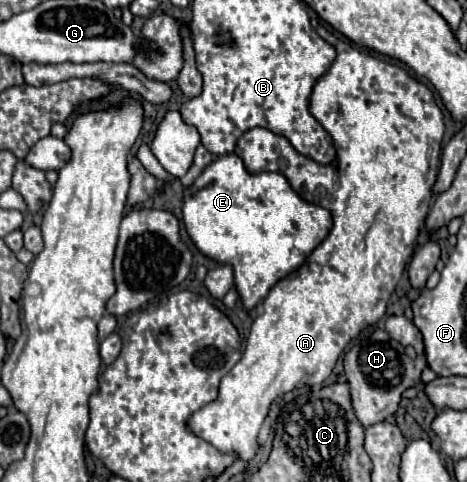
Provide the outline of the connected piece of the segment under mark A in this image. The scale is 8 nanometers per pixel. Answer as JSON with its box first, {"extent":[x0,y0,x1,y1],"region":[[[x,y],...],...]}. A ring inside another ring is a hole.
{"extent":[189,26,445,462],"region":[[[319,26],[317,34],[337,50],[333,66],[315,84],[311,96],[311,112],[317,114],[317,120],[337,144],[337,160],[333,162],[335,170],[327,170],[327,166],[321,166],[311,158],[303,158],[284,136],[269,132],[267,128],[247,130],[235,148],[235,154],[241,156],[249,172],[283,174],[305,202],[323,206],[333,214],[331,234],[309,254],[299,270],[291,272],[269,290],[263,300],[265,312],[255,318],[241,360],[221,380],[217,400],[209,402],[189,418],[189,426],[197,436],[215,446],[219,452],[235,454],[243,462],[249,462],[257,454],[257,436],[271,402],[293,388],[323,384],[323,380],[333,372],[345,346],[369,324],[377,324],[377,320],[385,314],[389,296],[413,254],[419,230],[427,218],[431,186],[435,184],[439,168],[445,126],[433,92],[411,78],[403,68],[353,48],[325,26]],[[343,138],[347,140],[349,154],[343,154]]]}

